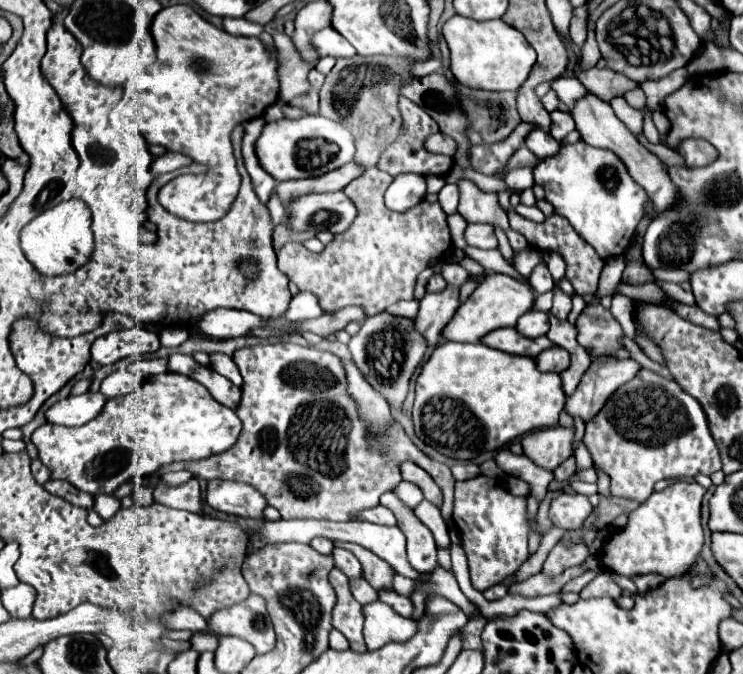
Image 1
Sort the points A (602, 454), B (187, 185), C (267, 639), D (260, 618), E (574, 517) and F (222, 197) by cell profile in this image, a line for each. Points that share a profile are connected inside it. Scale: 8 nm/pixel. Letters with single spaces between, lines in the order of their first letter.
A
B F
C D
E

